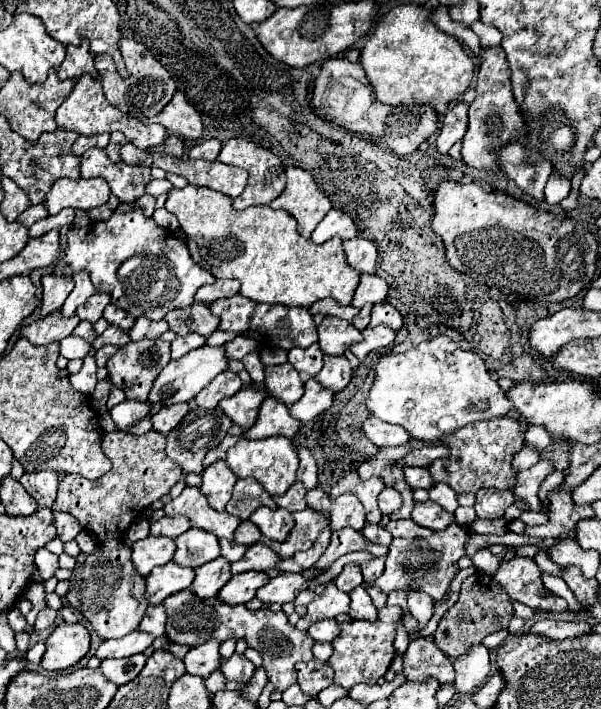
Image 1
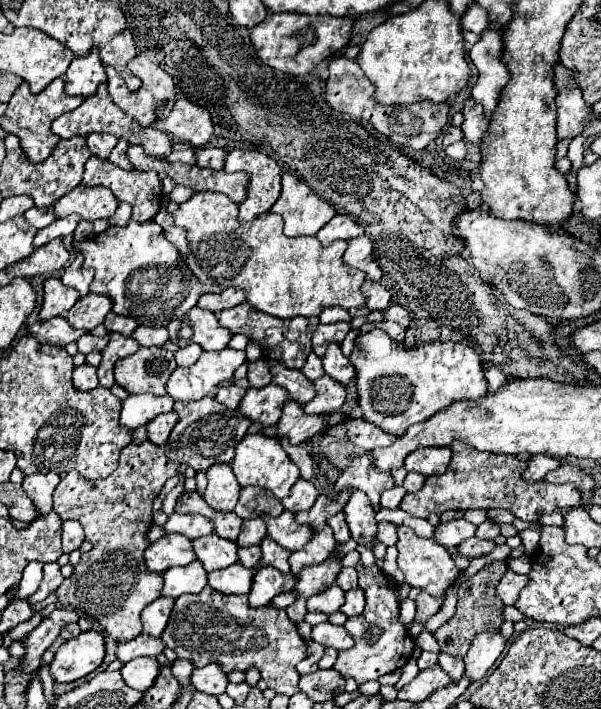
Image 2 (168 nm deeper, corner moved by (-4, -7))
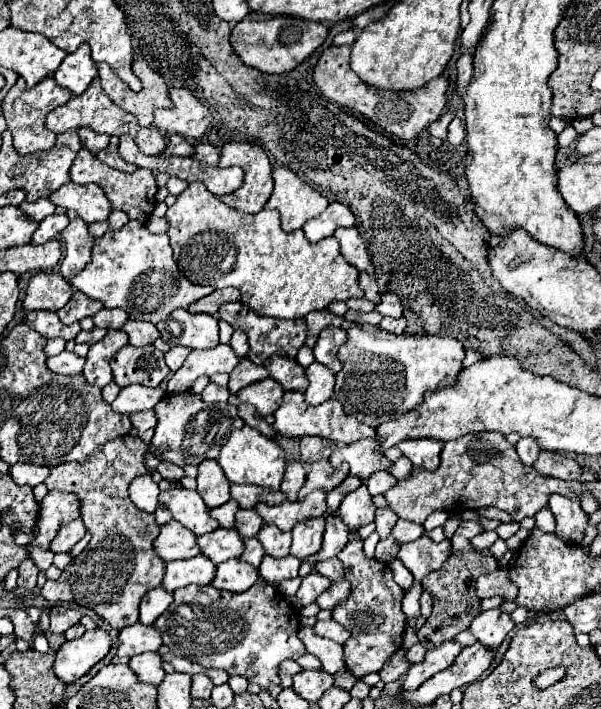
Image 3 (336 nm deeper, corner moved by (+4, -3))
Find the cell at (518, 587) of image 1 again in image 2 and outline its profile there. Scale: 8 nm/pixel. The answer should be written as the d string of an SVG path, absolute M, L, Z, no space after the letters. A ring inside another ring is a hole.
M507 567L505 575L501 577L499 585L497 585L497 595L501 597L501 601L505 605L513 605L521 593L521 589L529 583L529 577L527 575L517 575L515 571L511 571Z

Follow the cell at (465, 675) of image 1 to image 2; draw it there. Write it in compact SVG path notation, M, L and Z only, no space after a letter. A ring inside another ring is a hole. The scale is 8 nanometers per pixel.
M497 631L479 633L473 639L469 653L463 657L465 675L469 677L471 683L477 683L485 677L485 673L493 667L495 659L499 659L501 651L505 649L505 643L507 641Z

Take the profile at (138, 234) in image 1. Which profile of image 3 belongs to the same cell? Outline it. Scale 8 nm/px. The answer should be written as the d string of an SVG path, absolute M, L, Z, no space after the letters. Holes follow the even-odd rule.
M129 221L123 229L109 231L95 239L91 263L69 281L77 291L85 293L89 299L101 301L107 309L121 307L129 313L129 319L151 323L167 319L175 309L189 309L189 303L213 293L213 287L201 287L187 281L173 261L169 237L149 233L139 221Z

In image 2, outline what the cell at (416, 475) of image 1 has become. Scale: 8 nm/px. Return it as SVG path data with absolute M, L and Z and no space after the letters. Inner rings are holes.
M407 473L403 487L405 487L409 493L415 493L415 491L423 489L423 483L425 483L425 477L423 477L421 473Z

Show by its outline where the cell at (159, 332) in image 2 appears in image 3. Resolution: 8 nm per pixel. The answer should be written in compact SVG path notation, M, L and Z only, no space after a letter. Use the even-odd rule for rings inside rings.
M129 319L127 325L123 327L123 331L129 335L129 345L133 345L133 347L149 345L149 343L153 343L159 337L157 327L153 323L147 323L147 321Z

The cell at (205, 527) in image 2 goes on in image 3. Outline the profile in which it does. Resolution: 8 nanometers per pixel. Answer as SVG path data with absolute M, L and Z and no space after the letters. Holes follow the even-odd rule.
M169 489L159 495L159 501L167 505L173 519L191 529L195 535L205 535L219 527L219 521L209 515L209 507L197 491Z

